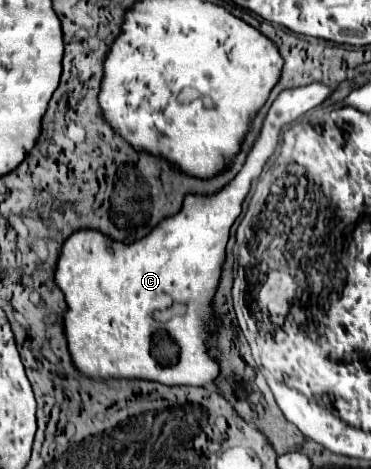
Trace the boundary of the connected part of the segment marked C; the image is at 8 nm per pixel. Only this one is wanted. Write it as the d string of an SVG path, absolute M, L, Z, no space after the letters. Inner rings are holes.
M312 83L312 85L306 85L306 87L298 87L298 89L290 89L290 91L282 91L278 95L278 99L272 103L266 119L264 119L264 127L262 127L262 133L258 137L258 141L254 143L252 151L248 153L248 159L246 159L246 165L242 167L242 171L234 177L232 183L228 183L220 193L212 195L212 197L194 197L194 195L188 195L184 199L184 205L182 205L182 211L178 215L172 215L170 219L164 219L158 227L154 227L154 231L150 231L150 235L146 235L146 239L140 239L138 243L132 243L132 245L122 245L122 243L110 243L110 239L106 239L106 235L98 233L98 231L76 231L74 235L70 235L70 239L66 241L66 247L62 247L62 259L58 261L58 271L56 271L56 279L58 279L58 287L64 291L66 295L66 303L68 303L68 313L64 315L64 327L66 327L66 337L68 337L68 349L72 353L72 359L74 359L74 365L88 377L92 379L100 379L100 377L126 377L126 379L154 379L158 383L166 383L166 385L196 385L196 387L202 387L202 385L208 385L212 381L218 379L220 375L220 365L216 361L214 355L210 355L210 349L212 349L212 339L220 335L220 329L222 329L222 319L218 317L218 313L214 311L212 307L212 301L214 301L214 291L218 291L218 285L220 285L220 277L222 277L222 267L226 263L226 245L228 245L228 239L230 239L230 227L232 223L236 221L236 217L240 215L242 211L242 203L250 191L250 183L262 173L266 161L274 155L274 149L276 149L276 141L278 141L278 135L280 135L280 129L292 121L296 121L300 115L304 115L306 111L322 105L326 99L332 97L332 93L336 91L336 87L330 87L330 85L324 85L324 83Z

